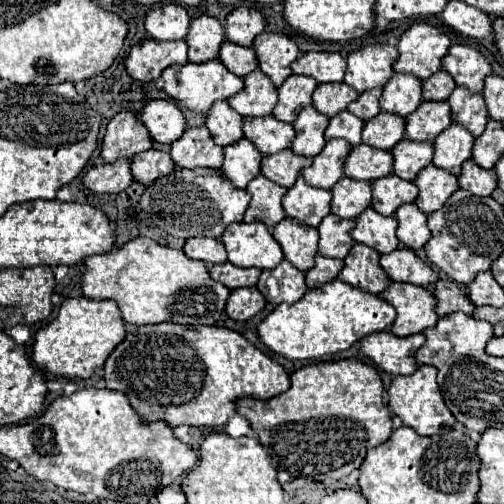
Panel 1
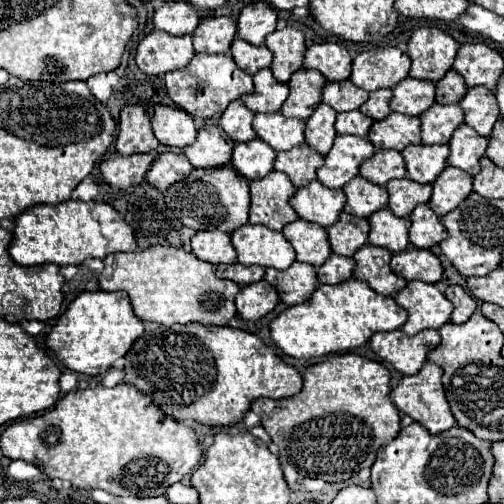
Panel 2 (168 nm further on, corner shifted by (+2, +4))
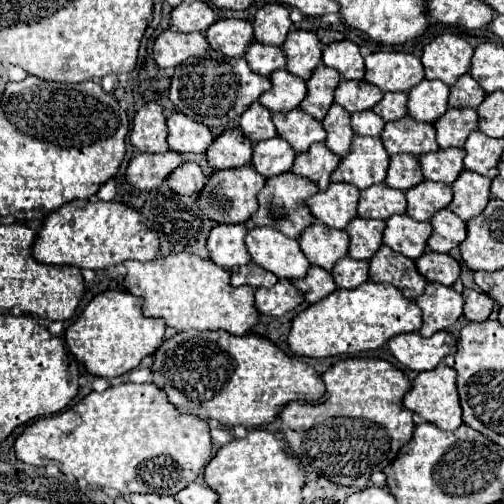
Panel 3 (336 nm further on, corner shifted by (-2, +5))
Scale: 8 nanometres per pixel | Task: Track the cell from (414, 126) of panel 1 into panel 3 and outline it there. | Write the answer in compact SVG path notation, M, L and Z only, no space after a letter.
M448 109L444 117L434 123L438 131L440 149L464 147L472 131L478 131L478 113L474 109Z

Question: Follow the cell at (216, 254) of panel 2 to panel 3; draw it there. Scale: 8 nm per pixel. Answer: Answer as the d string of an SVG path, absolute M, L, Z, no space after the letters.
M216 225L210 231L206 249L210 259L224 269L232 269L238 265L250 263L250 253L244 245L244 237L248 233L246 225Z

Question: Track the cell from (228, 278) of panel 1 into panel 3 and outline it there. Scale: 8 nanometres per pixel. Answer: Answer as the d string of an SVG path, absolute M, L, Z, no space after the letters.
M248 263L244 267L232 269L232 285L234 287L250 285L250 287L258 289L258 287L272 287L272 285L276 285L276 281L278 279L270 271L258 267L256 263Z

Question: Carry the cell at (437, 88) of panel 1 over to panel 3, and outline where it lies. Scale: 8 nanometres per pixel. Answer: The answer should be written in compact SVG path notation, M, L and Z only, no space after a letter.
M462 75L456 81L456 85L450 87L448 105L456 107L456 109L464 109L464 107L476 109L480 105L480 101L484 101L484 97L486 97L486 91L480 89L480 85L470 75Z

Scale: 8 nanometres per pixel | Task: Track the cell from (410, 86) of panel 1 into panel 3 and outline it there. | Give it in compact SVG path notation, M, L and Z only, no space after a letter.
M424 79L408 91L408 115L416 121L434 123L448 111L448 93L450 87L442 81Z

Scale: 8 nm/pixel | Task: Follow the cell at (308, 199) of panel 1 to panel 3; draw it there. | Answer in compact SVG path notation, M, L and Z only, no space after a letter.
M332 183L326 191L318 191L308 199L312 215L328 227L346 229L348 223L358 217L356 207L360 189L346 183Z

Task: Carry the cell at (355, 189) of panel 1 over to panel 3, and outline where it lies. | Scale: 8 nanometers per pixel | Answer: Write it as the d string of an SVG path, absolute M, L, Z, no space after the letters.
M384 183L372 185L360 193L358 215L364 219L388 219L396 213L406 213L406 195Z

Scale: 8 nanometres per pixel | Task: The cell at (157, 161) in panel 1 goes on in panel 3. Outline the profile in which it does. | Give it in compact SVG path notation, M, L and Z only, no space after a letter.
M184 163L166 179L168 187L178 195L196 195L206 185L206 175L198 163Z

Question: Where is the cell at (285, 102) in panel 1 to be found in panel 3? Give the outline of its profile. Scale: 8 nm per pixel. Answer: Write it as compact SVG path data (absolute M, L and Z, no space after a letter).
M320 65L312 79L306 81L308 85L308 97L300 103L300 107L312 115L314 119L322 121L324 115L328 113L330 105L334 103L334 91L336 91L336 85L342 81L340 73L336 73L336 69L332 67L326 67L326 65Z

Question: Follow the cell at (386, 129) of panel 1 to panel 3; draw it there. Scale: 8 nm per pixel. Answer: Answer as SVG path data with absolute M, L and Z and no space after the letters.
M402 117L398 121L388 121L382 131L384 147L390 155L410 153L424 155L430 151L438 151L436 145L436 129L432 123L420 123L412 117Z

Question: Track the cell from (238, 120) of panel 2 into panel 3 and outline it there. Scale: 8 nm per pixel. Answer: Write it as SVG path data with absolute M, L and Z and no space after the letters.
M258 101L252 103L250 109L240 117L240 129L252 143L272 139L278 135L276 127L272 123L272 113Z

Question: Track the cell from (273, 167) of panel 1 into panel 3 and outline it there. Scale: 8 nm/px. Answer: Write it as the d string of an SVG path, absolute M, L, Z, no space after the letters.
M316 143L308 151L296 155L292 173L298 173L302 177L316 181L316 185L324 191L328 189L330 175L334 173L338 163L340 163L338 155L334 155L324 143Z

